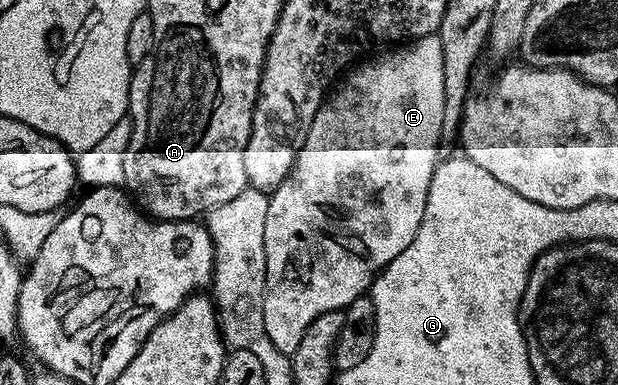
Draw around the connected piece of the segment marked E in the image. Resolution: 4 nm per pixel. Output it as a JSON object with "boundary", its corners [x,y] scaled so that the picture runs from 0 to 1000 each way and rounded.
{"boundary":[[[710,88],[684,91],[680,101],[636,119],[615,140],[621,138],[623,143],[615,143],[610,153],[599,156],[597,164],[584,161],[574,179],[565,182],[561,187],[561,195],[565,192],[563,208],[557,218],[552,213],[526,255],[495,345],[495,366],[485,395],[481,397],[469,449],[460,462],[456,481],[450,481],[450,491],[434,506],[435,540],[429,595],[430,735],[426,831],[430,839],[430,862],[445,904],[468,927],[482,906],[482,886],[489,886],[492,860],[502,844],[502,834],[508,834],[508,823],[521,823],[521,813],[534,813],[536,808],[557,808],[579,769],[591,764],[600,748],[604,730],[608,727],[610,712],[621,701],[623,688],[631,678],[638,678],[638,668],[644,668],[644,657],[650,657],[650,647],[657,647],[670,626],[670,605],[676,605],[676,584],[683,584],[683,553],[689,543],[689,512],[696,491],[696,470],[709,421],[706,371],[714,369],[712,327],[715,325],[718,244],[715,242],[715,117],[712,114],[712,94]]]}

